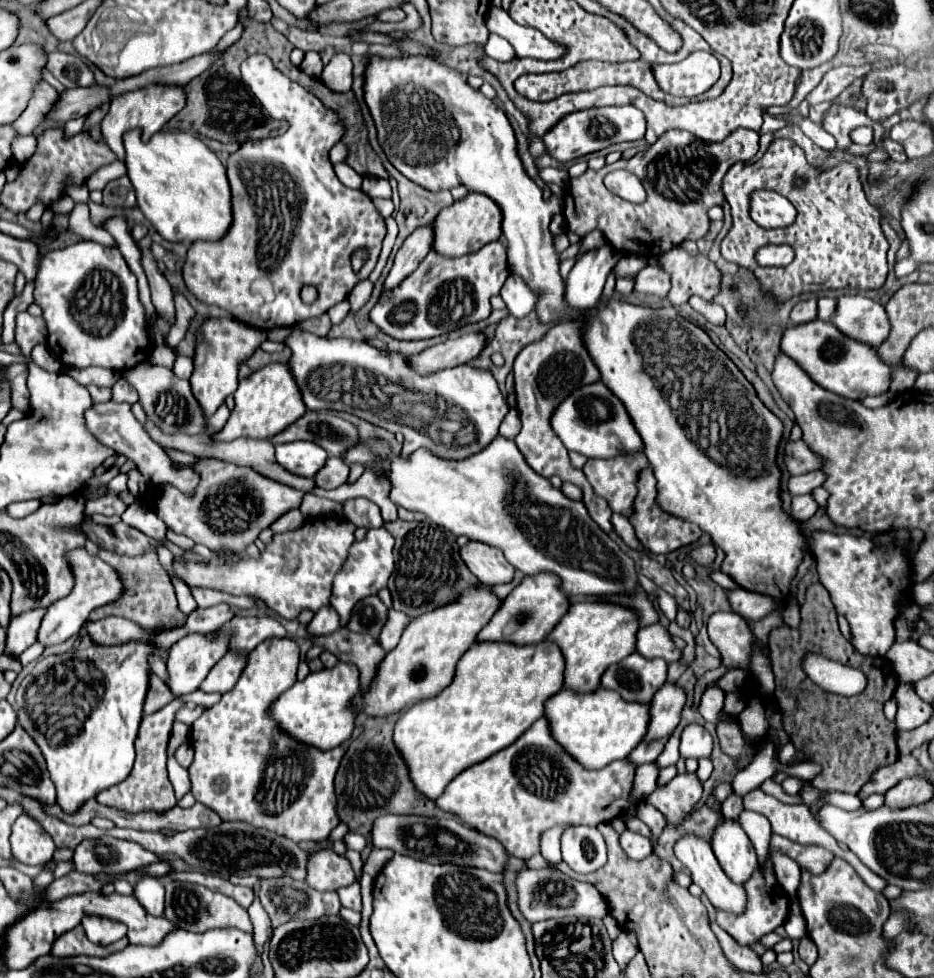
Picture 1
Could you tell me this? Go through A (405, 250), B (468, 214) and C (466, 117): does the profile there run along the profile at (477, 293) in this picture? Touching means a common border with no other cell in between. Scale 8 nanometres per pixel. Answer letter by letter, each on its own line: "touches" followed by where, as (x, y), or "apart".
A: touches (409, 274)
B: touches (465, 254)
C: touches (507, 260)

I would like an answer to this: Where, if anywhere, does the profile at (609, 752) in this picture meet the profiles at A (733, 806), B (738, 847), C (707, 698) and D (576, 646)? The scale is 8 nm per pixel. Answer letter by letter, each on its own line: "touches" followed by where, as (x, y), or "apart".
A: apart
B: apart
C: apart
D: touches (580, 692)

